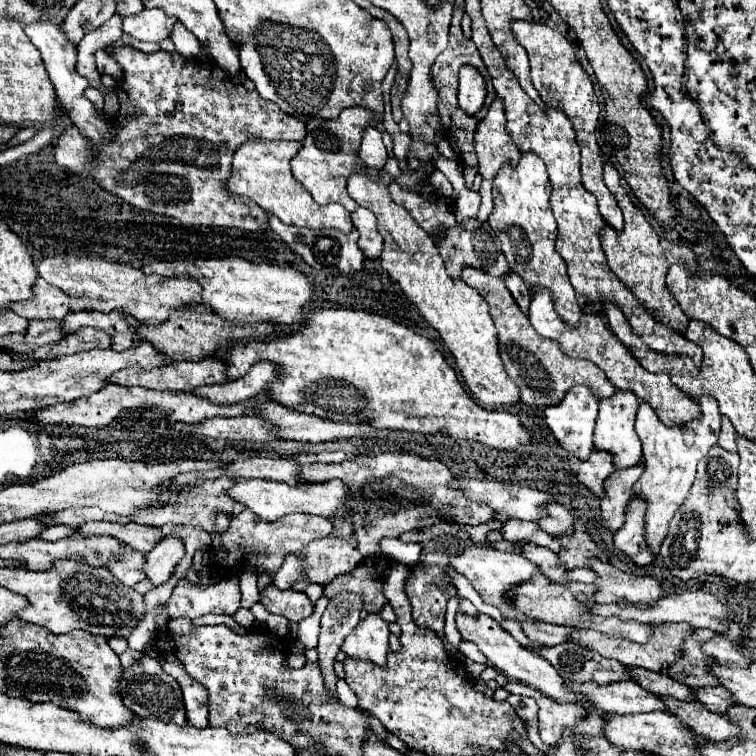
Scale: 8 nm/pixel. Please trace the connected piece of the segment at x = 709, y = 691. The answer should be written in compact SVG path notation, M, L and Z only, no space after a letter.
M710 686L710 688L696 688L694 690L698 700L710 710L710 712L718 712L718 714L726 714L736 702L730 702L730 694L726 694L726 690L722 690L722 686Z

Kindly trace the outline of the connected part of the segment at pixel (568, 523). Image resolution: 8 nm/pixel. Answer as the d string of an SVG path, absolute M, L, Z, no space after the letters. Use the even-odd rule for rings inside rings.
M558 502L548 504L548 518L538 520L538 526L542 526L542 530L546 530L552 536L566 536L574 532L572 514Z

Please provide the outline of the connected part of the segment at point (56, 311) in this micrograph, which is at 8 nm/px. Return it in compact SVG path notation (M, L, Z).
M36 278L34 290L32 290L32 298L26 302L10 302L12 312L16 312L18 316L24 316L28 320L48 320L48 318L56 318L62 320L70 308L68 308L68 296L58 290L56 286L50 286L44 278Z

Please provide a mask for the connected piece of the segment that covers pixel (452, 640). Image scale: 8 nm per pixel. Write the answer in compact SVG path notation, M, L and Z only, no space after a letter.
M452 598L448 602L448 610L446 610L445 614L444 634L446 634L447 642L453 646L457 646L461 641L461 636L455 623L456 608L458 608L458 598Z

